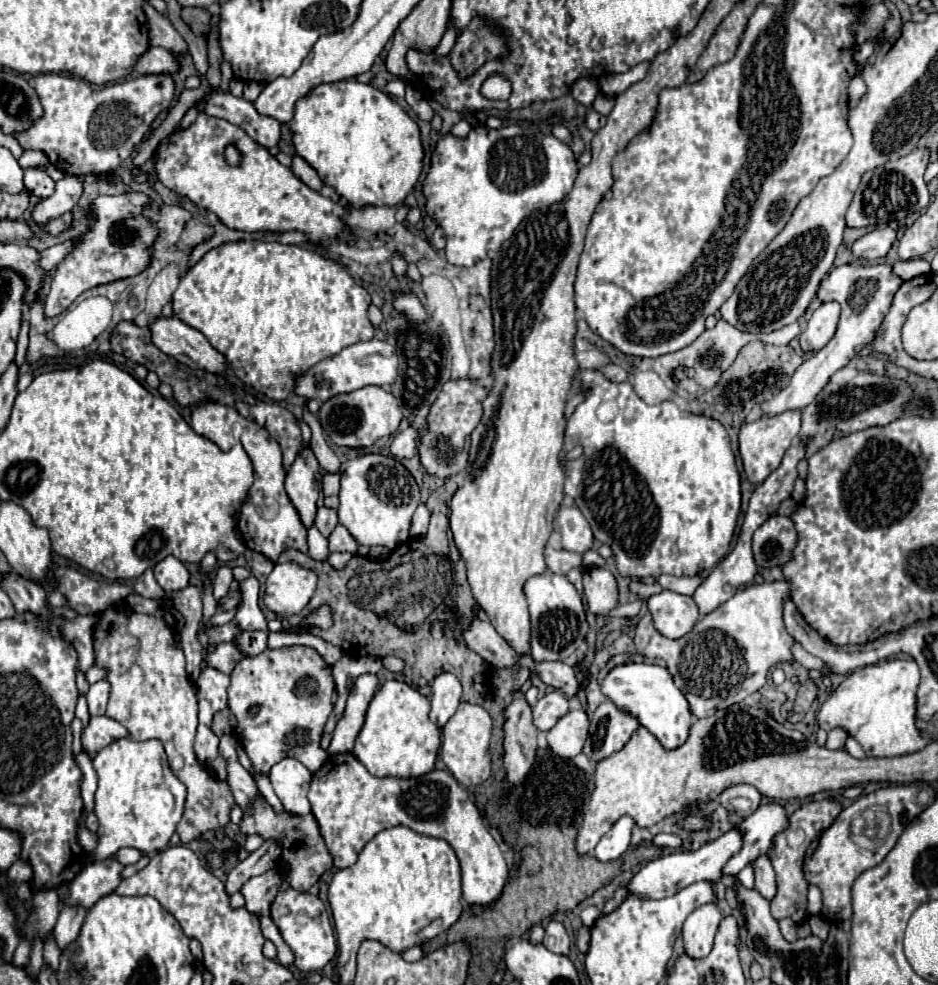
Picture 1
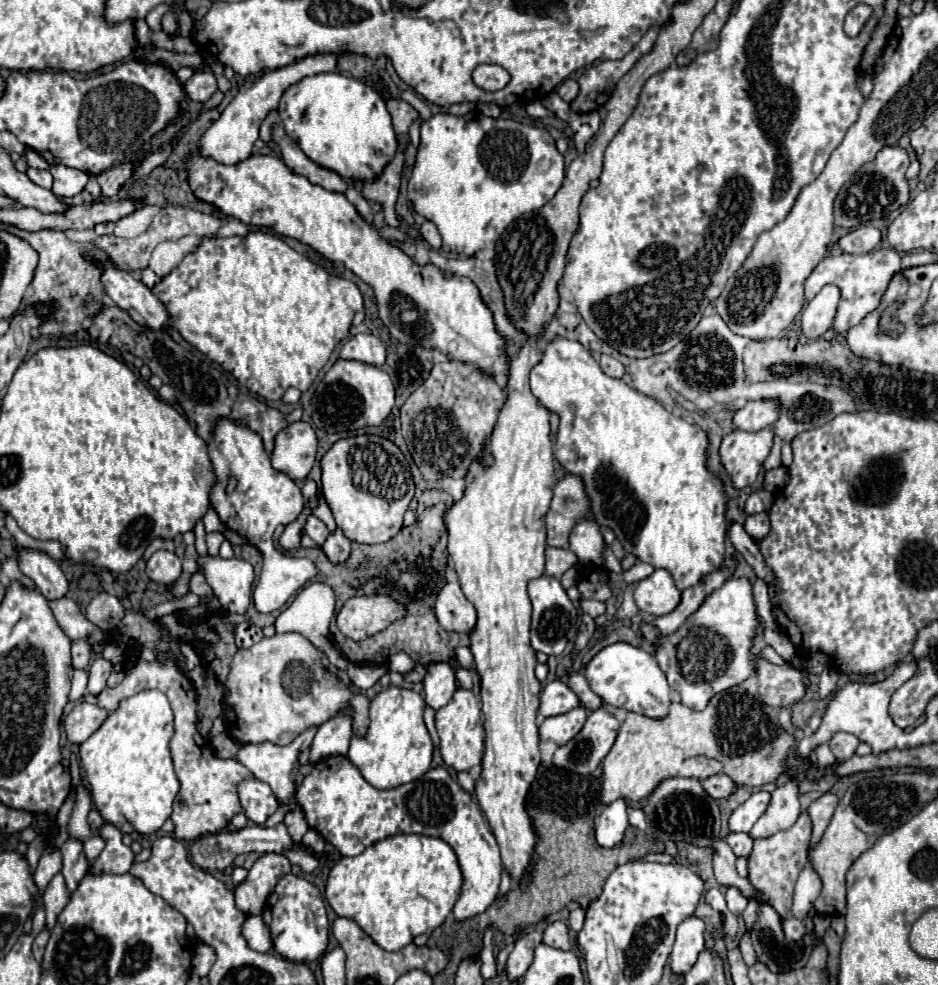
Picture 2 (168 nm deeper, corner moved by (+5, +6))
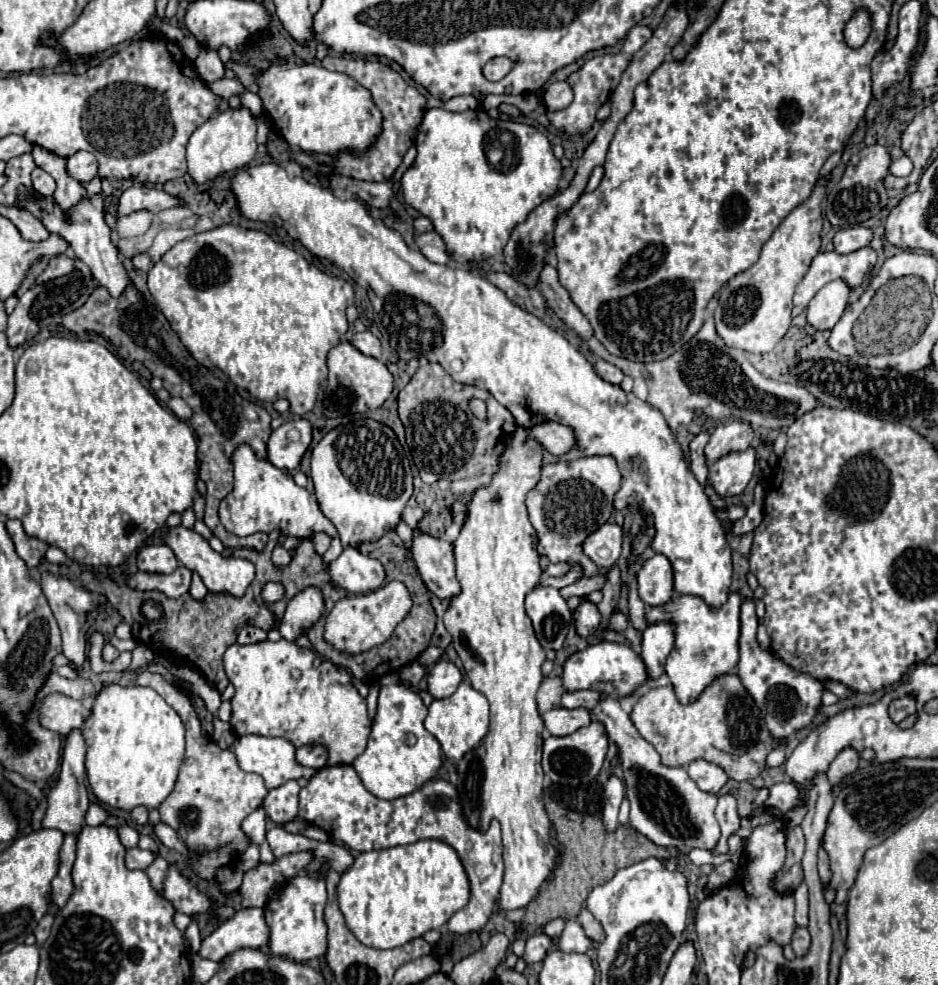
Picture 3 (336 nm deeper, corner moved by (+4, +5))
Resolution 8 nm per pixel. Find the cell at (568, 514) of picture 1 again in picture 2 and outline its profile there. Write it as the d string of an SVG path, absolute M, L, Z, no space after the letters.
M586 519L586 521L576 523L574 529L570 531L568 541L570 541L570 549L576 553L576 557L580 559L580 563L584 567L602 565L604 541L602 541L602 533L594 521Z

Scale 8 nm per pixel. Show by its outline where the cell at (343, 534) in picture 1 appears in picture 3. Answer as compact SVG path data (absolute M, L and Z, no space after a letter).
M347 548L335 562L329 564L329 576L343 590L365 594L369 590L381 588L385 580L385 570L381 562L363 556L355 548Z

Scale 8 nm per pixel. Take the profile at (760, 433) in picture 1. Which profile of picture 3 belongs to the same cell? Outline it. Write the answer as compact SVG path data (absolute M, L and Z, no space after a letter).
M755 448L737 452L737 454L727 454L725 458L719 458L709 468L707 484L713 486L713 490L721 498L739 496L745 490L745 486L749 484L749 480L753 478L755 464L757 464Z

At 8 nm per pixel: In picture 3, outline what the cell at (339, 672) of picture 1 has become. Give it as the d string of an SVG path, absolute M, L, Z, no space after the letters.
M239 736L233 742L233 752L237 756L237 762L243 772L253 772L259 774L265 780L267 788L277 788L283 786L287 780L297 780L297 778L311 778L316 769L304 767L293 758L295 746L291 742L285 742L285 738L267 738L267 736Z

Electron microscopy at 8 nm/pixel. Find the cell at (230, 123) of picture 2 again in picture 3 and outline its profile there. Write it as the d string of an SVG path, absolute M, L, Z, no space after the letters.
M245 108L227 110L203 122L187 142L187 166L193 182L205 184L215 180L217 176L245 168L257 154L255 132L257 132L255 118Z

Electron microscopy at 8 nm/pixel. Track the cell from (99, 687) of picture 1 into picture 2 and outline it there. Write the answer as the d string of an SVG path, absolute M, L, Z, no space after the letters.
M102 657L94 659L94 663L90 665L90 671L88 671L88 693L90 695L98 695L106 687L110 671L112 671L112 665L106 659L102 659Z

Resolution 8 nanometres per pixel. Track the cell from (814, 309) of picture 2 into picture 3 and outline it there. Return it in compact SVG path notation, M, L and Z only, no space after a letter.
M833 280L825 284L809 302L807 308L809 324L815 330L831 330L839 322L843 310L847 308L849 294L851 288L845 280Z

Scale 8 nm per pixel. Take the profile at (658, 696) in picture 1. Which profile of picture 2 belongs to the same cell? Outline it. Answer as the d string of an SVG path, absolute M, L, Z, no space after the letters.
M614 643L604 647L584 669L586 681L592 685L592 691L602 697L606 705L634 711L650 719L664 719L672 703L672 689L666 681L664 671L656 663L654 655L632 647L628 643Z

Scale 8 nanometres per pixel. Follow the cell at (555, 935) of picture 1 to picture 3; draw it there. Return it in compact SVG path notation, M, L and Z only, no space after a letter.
M567 920L565 930L559 938L559 950L563 950L563 952L587 952L589 946L591 946L591 940L585 934L585 930L581 928L581 924L577 920Z

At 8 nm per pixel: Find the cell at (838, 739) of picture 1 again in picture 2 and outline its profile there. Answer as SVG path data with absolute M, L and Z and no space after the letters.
M834 733L828 745L830 745L834 757L836 757L838 761L844 761L844 759L848 759L848 757L854 755L858 743L860 743L860 741L858 741L854 735L850 735L850 733Z

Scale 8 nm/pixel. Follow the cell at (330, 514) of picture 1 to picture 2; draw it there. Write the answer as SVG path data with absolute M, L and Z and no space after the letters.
M312 515L312 517L308 517L308 521L306 521L306 535L310 535L320 547L322 547L322 543L326 541L326 537L328 537L328 527L316 517L316 515Z

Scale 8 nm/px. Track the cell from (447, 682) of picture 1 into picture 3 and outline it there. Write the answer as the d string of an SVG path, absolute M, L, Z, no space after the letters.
M439 660L427 674L429 694L433 698L447 698L457 690L461 680L461 670L451 660Z

